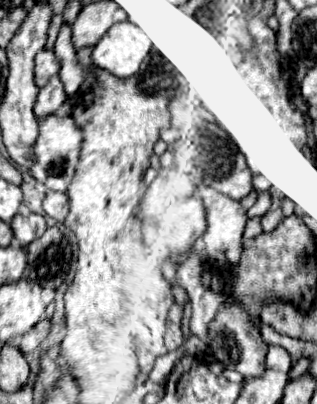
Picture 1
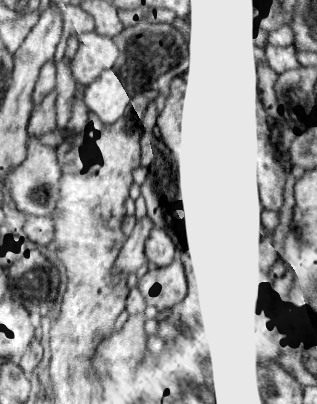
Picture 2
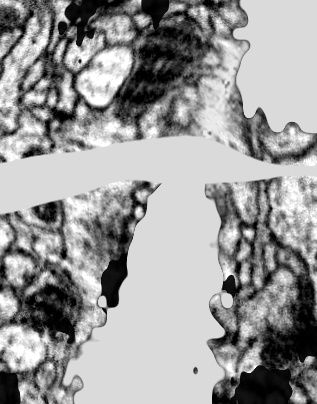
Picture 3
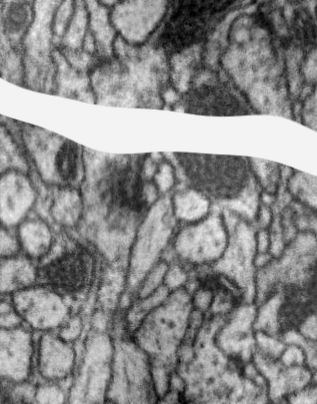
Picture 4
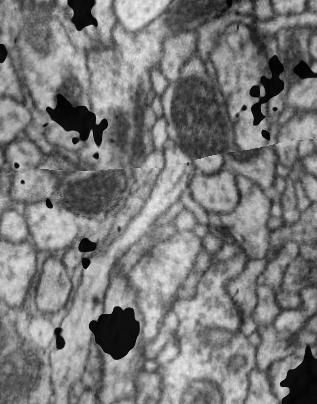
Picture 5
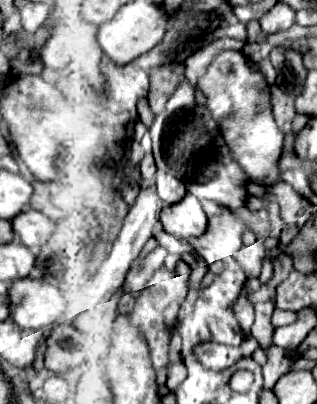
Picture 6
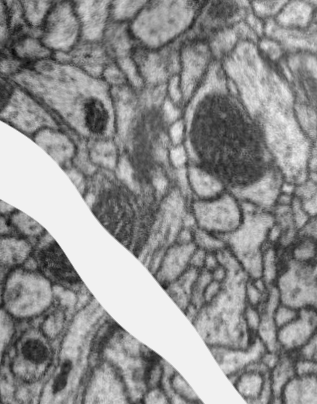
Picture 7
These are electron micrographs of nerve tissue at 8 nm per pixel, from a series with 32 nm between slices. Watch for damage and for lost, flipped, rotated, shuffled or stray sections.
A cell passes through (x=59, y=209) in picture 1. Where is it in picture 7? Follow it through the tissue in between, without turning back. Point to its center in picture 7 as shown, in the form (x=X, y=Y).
(x=104, y=154)

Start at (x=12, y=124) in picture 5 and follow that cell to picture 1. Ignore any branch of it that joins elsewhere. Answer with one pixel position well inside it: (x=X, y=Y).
(x=3, y=196)

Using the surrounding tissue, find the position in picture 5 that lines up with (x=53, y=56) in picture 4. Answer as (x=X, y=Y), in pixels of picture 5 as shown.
(x=54, y=25)

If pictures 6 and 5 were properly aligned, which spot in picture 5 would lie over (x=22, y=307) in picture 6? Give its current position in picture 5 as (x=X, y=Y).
(x=41, y=228)

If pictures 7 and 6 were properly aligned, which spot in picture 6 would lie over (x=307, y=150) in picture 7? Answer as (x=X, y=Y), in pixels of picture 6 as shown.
(x=282, y=145)

